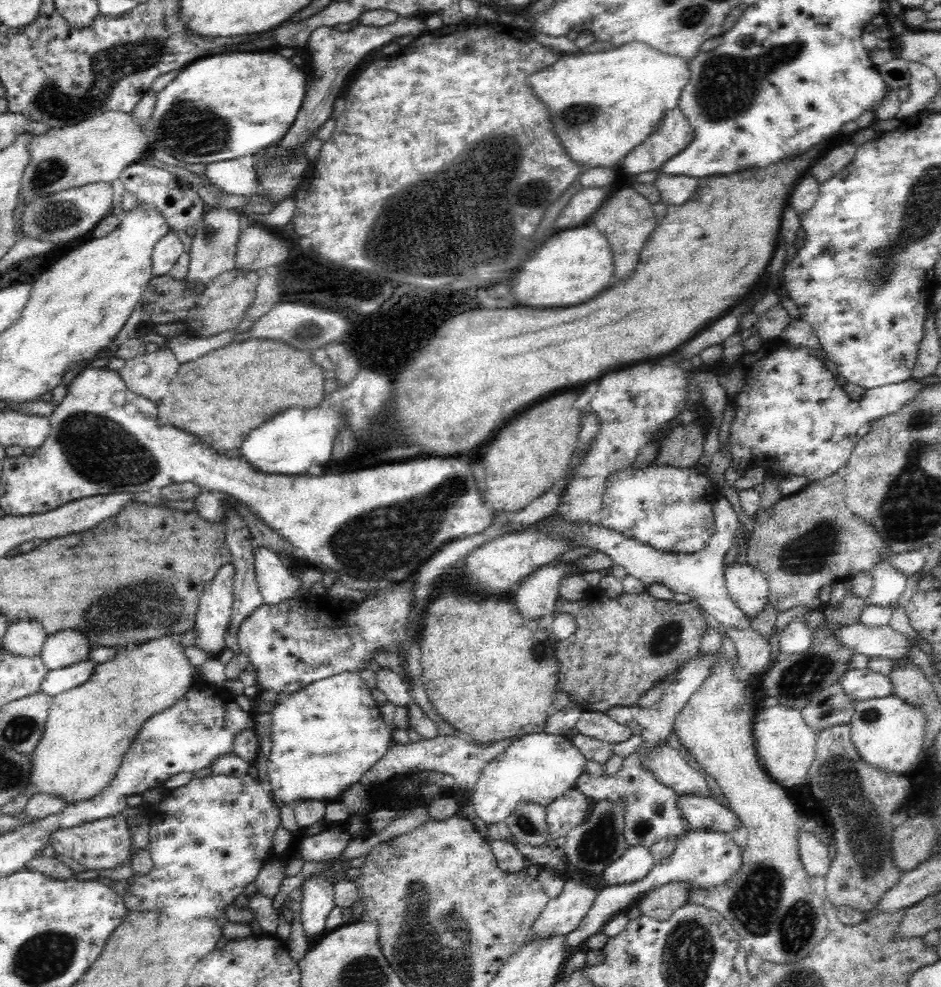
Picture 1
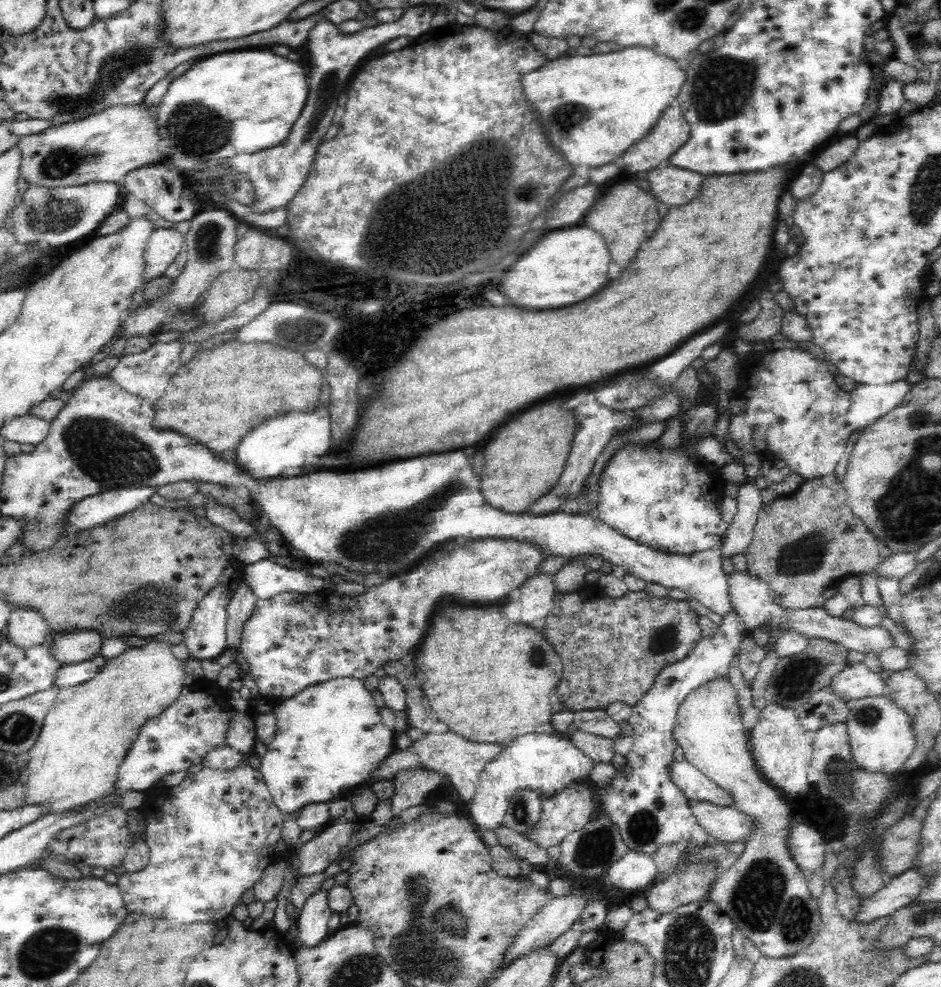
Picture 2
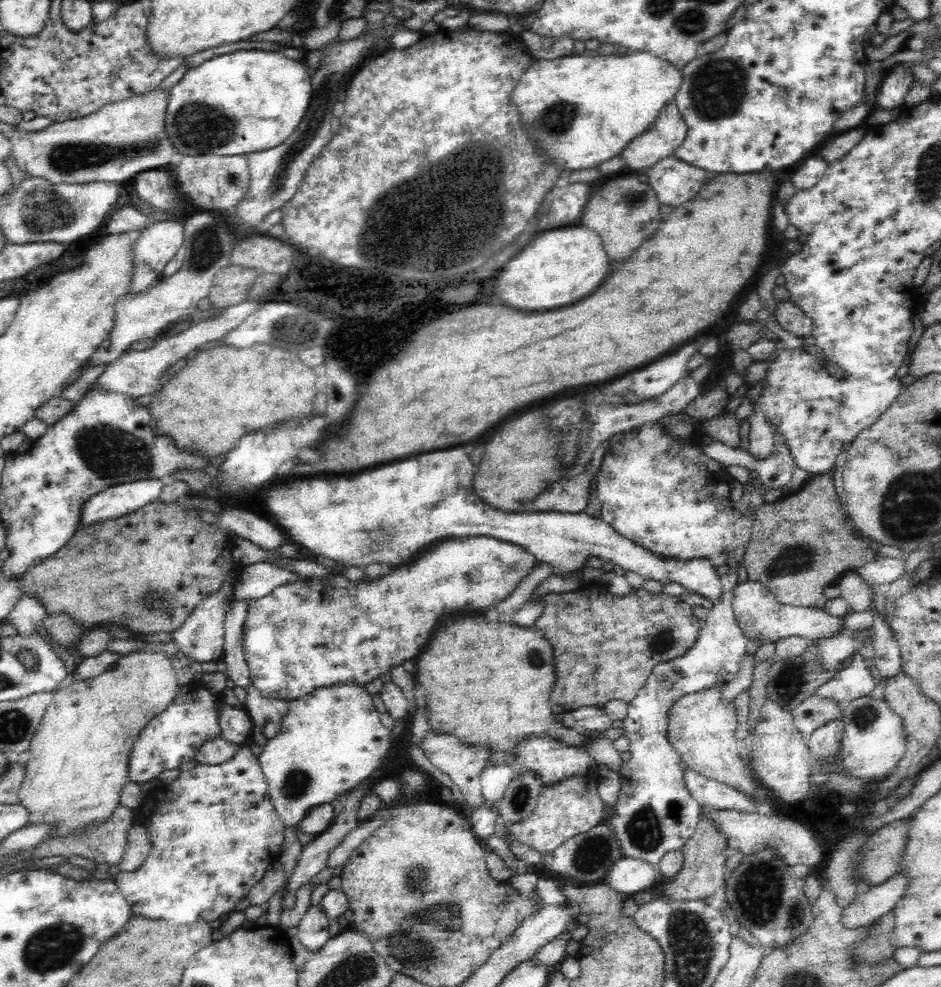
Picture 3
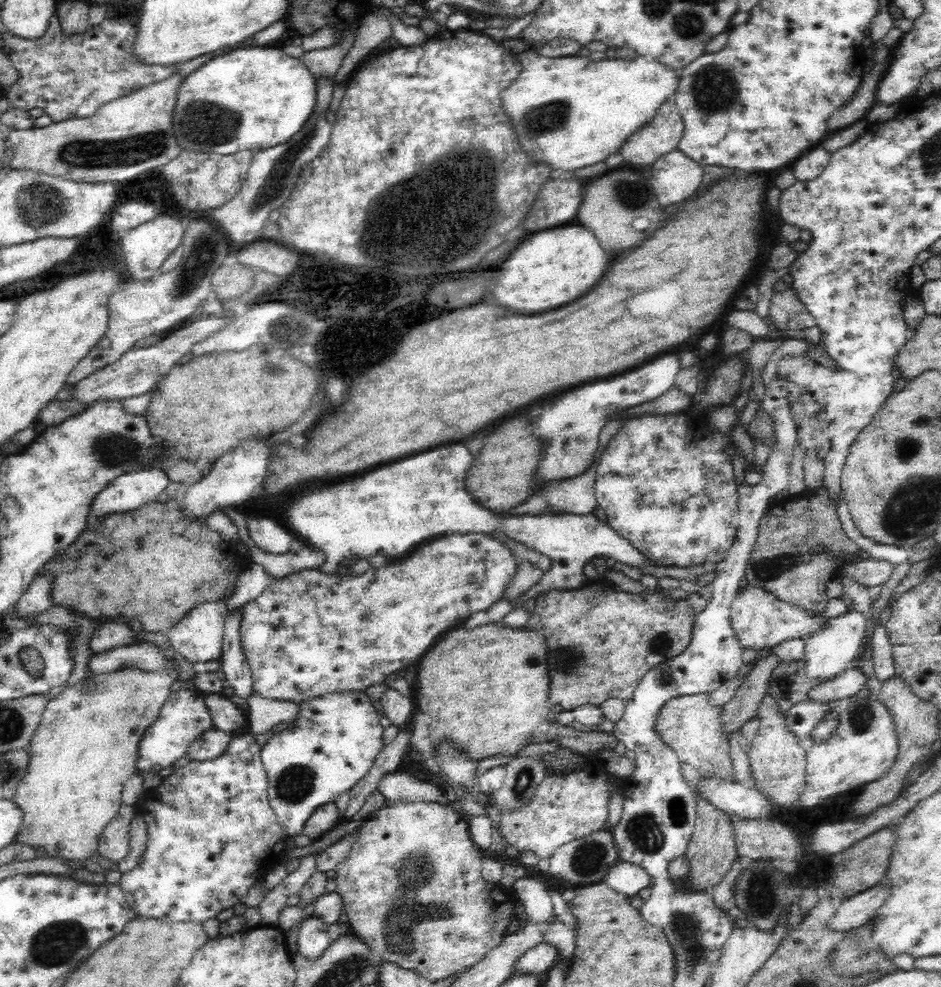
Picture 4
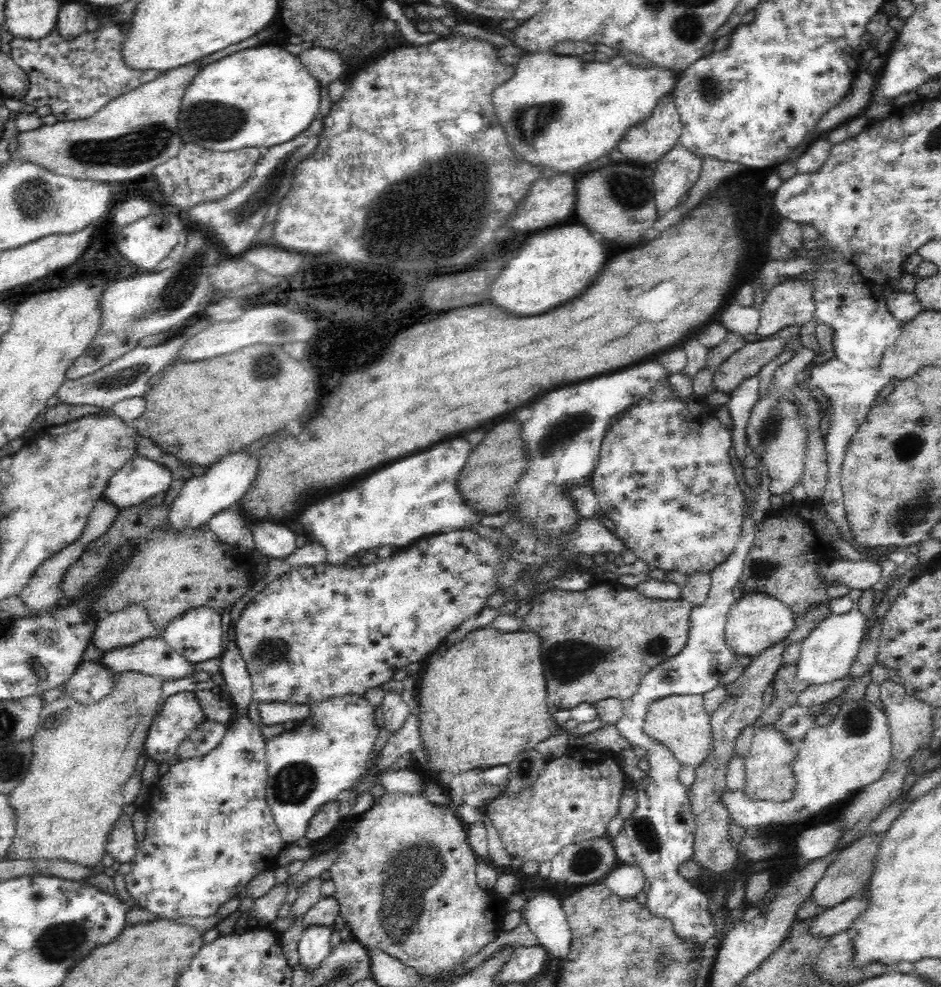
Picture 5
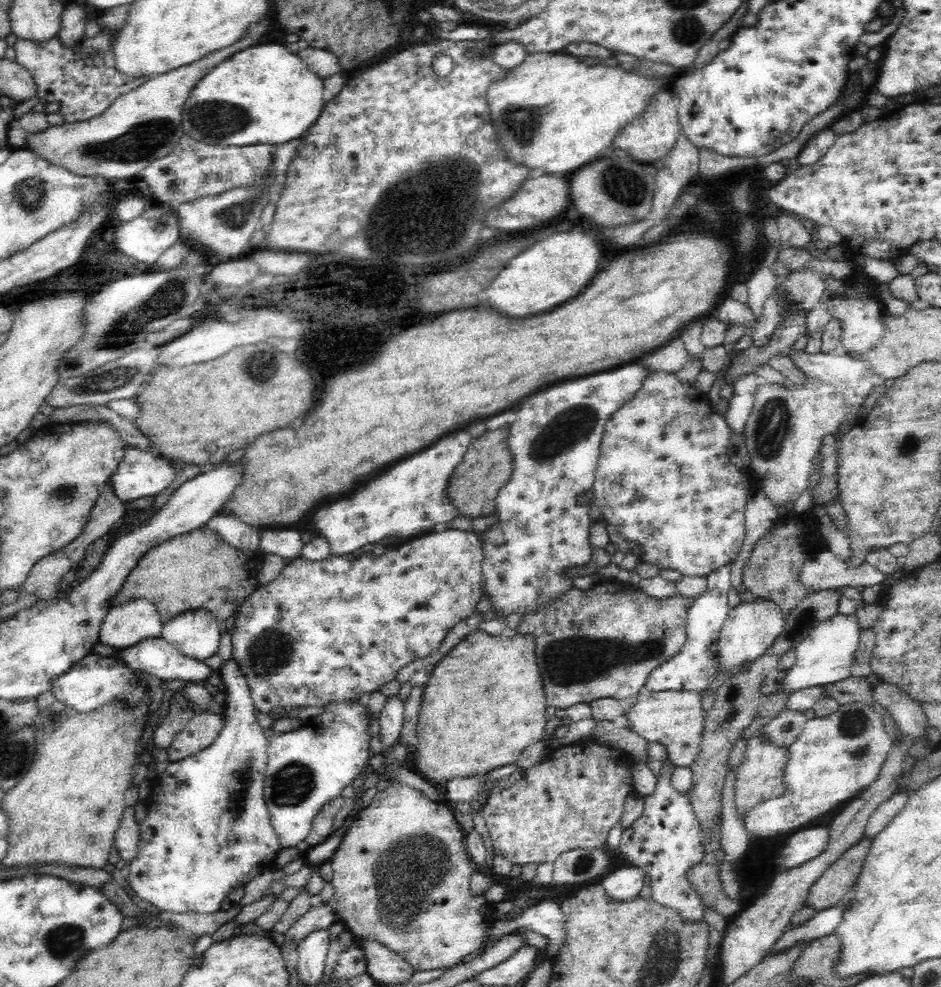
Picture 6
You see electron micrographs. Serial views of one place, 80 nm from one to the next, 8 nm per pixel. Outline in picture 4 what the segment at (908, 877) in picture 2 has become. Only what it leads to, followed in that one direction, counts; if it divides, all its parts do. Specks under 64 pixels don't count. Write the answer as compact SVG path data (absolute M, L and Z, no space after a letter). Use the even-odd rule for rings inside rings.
M874 885L838 903L838 911L832 915L828 927L834 931L849 931L870 921L885 904L888 887Z

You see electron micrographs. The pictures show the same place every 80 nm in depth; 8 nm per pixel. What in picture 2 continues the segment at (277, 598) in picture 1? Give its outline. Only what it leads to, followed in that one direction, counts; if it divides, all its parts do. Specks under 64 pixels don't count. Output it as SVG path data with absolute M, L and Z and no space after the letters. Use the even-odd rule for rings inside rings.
M263 558L249 564L242 579L259 599L270 600L282 592L320 592L332 586L326 578L307 576L304 571L289 570L274 559Z

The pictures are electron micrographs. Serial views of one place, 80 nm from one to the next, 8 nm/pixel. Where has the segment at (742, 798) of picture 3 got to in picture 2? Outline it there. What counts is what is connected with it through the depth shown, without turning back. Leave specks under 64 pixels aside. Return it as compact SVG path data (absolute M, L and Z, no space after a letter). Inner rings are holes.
M686 760L672 762L672 781L679 785L680 791L688 800L700 803L712 803L717 807L732 807L732 797L708 779L698 768Z

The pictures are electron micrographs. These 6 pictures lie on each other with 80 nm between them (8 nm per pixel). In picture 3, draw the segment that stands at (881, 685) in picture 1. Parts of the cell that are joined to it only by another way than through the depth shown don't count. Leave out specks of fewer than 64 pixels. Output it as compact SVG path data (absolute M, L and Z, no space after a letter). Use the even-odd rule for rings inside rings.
M858 654L853 658L850 666L840 668L826 684L816 688L814 693L838 703L877 694L879 688L871 671L864 665L864 659Z

